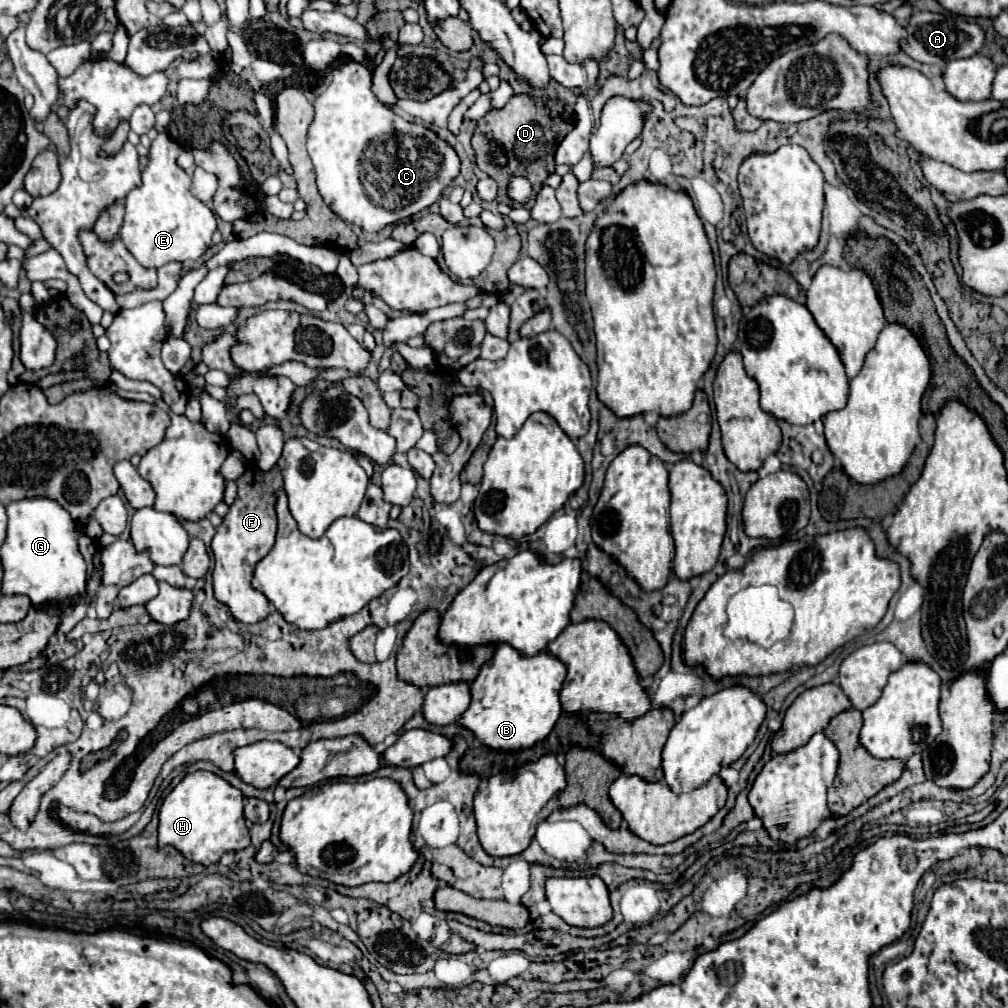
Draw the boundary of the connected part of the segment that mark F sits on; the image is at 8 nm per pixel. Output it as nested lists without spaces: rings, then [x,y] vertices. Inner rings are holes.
[[[249,463],[247,471],[237,479],[237,499],[217,527],[211,541],[215,569],[213,569],[213,589],[215,599],[229,607],[233,619],[241,623],[259,623],[271,613],[269,601],[263,593],[251,587],[251,577],[257,561],[261,561],[275,543],[277,515],[275,515],[275,491],[283,487],[283,477],[277,467],[261,473],[255,463]]]

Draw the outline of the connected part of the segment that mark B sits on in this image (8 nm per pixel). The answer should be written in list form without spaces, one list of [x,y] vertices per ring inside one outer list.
[[[497,645],[493,657],[481,665],[479,675],[471,683],[471,703],[457,725],[471,731],[477,741],[493,751],[531,749],[551,733],[561,715],[559,691],[565,675],[565,665],[545,651],[523,657],[509,645]]]

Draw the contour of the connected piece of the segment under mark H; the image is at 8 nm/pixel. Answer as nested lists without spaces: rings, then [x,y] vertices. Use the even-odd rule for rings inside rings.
[[[195,771],[163,799],[159,809],[159,839],[157,845],[175,847],[193,863],[213,865],[227,851],[239,851],[249,845],[249,829],[243,817],[243,793],[209,771]]]

